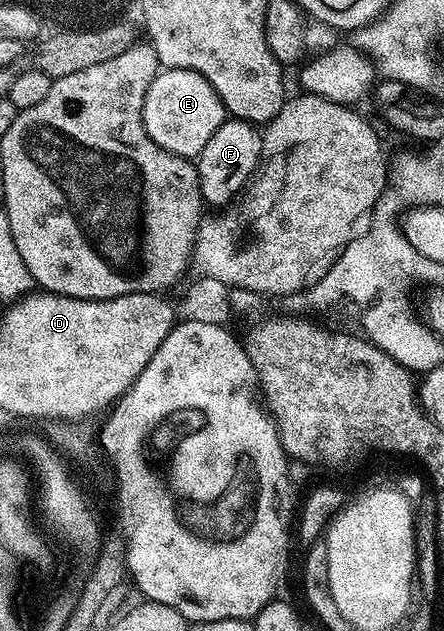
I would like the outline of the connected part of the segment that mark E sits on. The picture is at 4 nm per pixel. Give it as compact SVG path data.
M161 69L150 84L144 101L144 127L162 148L189 160L200 157L202 148L226 121L226 111L216 89L193 70Z

